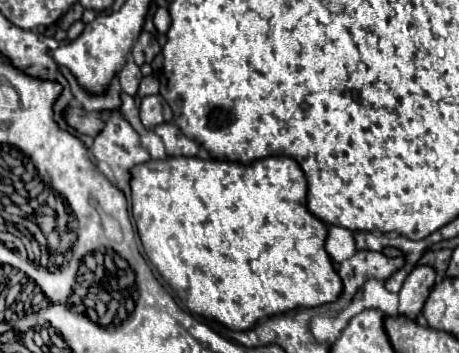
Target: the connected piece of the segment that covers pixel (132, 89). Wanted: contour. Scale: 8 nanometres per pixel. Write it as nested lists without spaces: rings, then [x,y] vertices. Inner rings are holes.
[[[132,59],[126,61],[126,65],[124,65],[122,71],[118,73],[118,77],[120,77],[120,87],[122,87],[122,91],[126,91],[128,95],[136,95],[138,83],[140,83],[140,79],[142,79],[142,73],[140,73],[140,67],[138,67]]]

